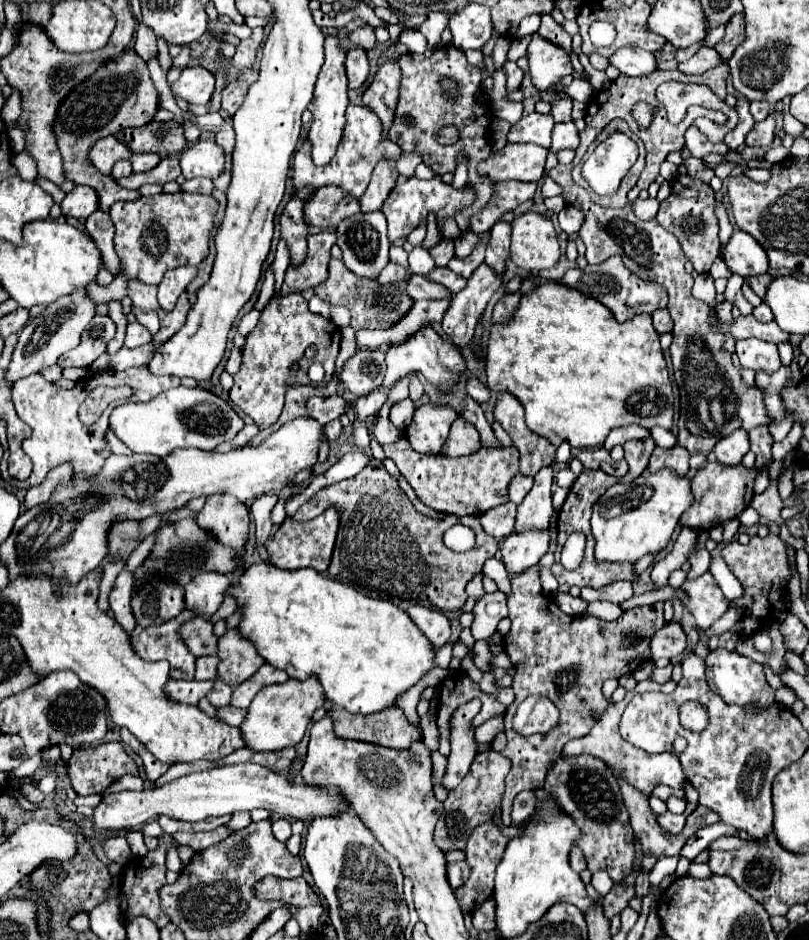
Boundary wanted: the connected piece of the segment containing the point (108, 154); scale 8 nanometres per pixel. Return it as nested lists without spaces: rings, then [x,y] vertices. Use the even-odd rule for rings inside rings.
[[[108,135],[108,137],[100,139],[90,151],[90,161],[104,175],[110,175],[110,171],[112,171],[116,161],[130,159],[130,157],[132,157],[132,151],[128,149],[128,145],[124,145],[120,139],[116,141],[114,135]]]

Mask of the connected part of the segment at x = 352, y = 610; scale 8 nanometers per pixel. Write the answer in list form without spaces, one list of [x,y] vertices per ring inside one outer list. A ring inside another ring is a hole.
[[[268,563],[250,565],[238,585],[226,595],[238,599],[244,609],[240,633],[252,639],[258,653],[274,667],[284,669],[292,679],[316,675],[326,697],[352,715],[372,715],[396,705],[398,697],[414,687],[430,669],[436,669],[436,647],[424,637],[418,625],[388,597],[366,596],[352,584],[320,575],[314,569],[282,571]]]

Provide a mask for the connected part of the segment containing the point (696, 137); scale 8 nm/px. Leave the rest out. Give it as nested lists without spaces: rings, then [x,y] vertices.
[[[690,127],[690,129],[686,131],[686,147],[690,149],[690,153],[692,153],[694,157],[700,157],[700,159],[704,159],[704,157],[710,155],[710,153],[726,155],[726,153],[730,151],[724,143],[710,143],[710,141],[706,139],[706,135],[702,135],[696,127]]]

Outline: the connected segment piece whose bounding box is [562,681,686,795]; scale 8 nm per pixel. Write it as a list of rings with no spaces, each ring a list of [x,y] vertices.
[[[640,681],[632,691],[626,693],[624,701],[620,703],[614,703],[614,705],[608,705],[608,711],[604,713],[604,717],[592,727],[592,731],[586,735],[586,737],[580,737],[580,739],[572,739],[566,747],[564,747],[564,755],[576,755],[576,753],[588,753],[588,755],[594,755],[598,759],[604,759],[612,769],[622,769],[624,771],[624,779],[634,785],[636,789],[640,789],[642,793],[652,793],[652,789],[656,785],[668,785],[668,787],[674,787],[674,789],[682,789],[684,791],[684,785],[686,785],[686,775],[680,767],[677,752],[665,752],[665,753],[646,753],[644,749],[640,747],[634,747],[632,743],[624,741],[620,731],[618,731],[618,723],[620,723],[620,717],[622,717],[622,711],[624,707],[630,703],[630,699],[636,695],[636,693],[644,693],[644,691],[662,691],[662,693],[672,693],[676,687],[674,681],[668,681],[664,685],[656,683],[656,681]]]

